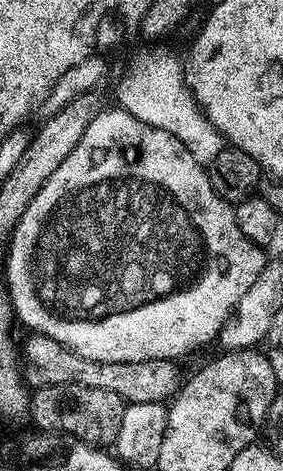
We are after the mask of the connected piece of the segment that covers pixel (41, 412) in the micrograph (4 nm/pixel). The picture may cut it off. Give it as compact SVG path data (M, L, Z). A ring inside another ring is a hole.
M42 384L38 390L32 391L29 400L28 417L33 417L32 425L39 430L52 430L54 434L70 434L72 438L83 440L98 448L109 448L119 436L119 424L123 420L126 403L115 392L107 392L104 388L87 388L86 386L50 386Z

